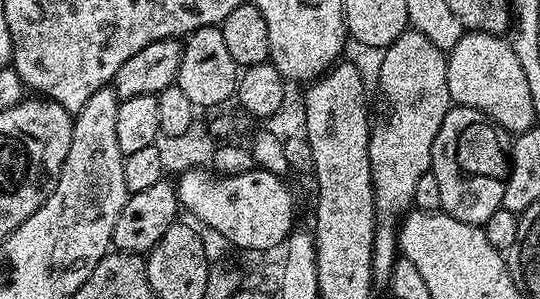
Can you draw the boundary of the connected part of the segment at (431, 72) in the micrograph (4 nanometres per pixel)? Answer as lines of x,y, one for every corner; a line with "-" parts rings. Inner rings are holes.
406,28
380,57
381,70
377,73
377,81
381,84
381,97
389,108
389,114
378,125
376,122
372,126
369,158
378,215
373,240
373,280
385,283
390,280
399,256
399,218
413,205
415,183
419,183
419,179
430,172
435,135
439,135
439,127
443,127
443,119
449,114
451,102
447,87
449,62
446,50
435,47
427,35
419,35
419,31

